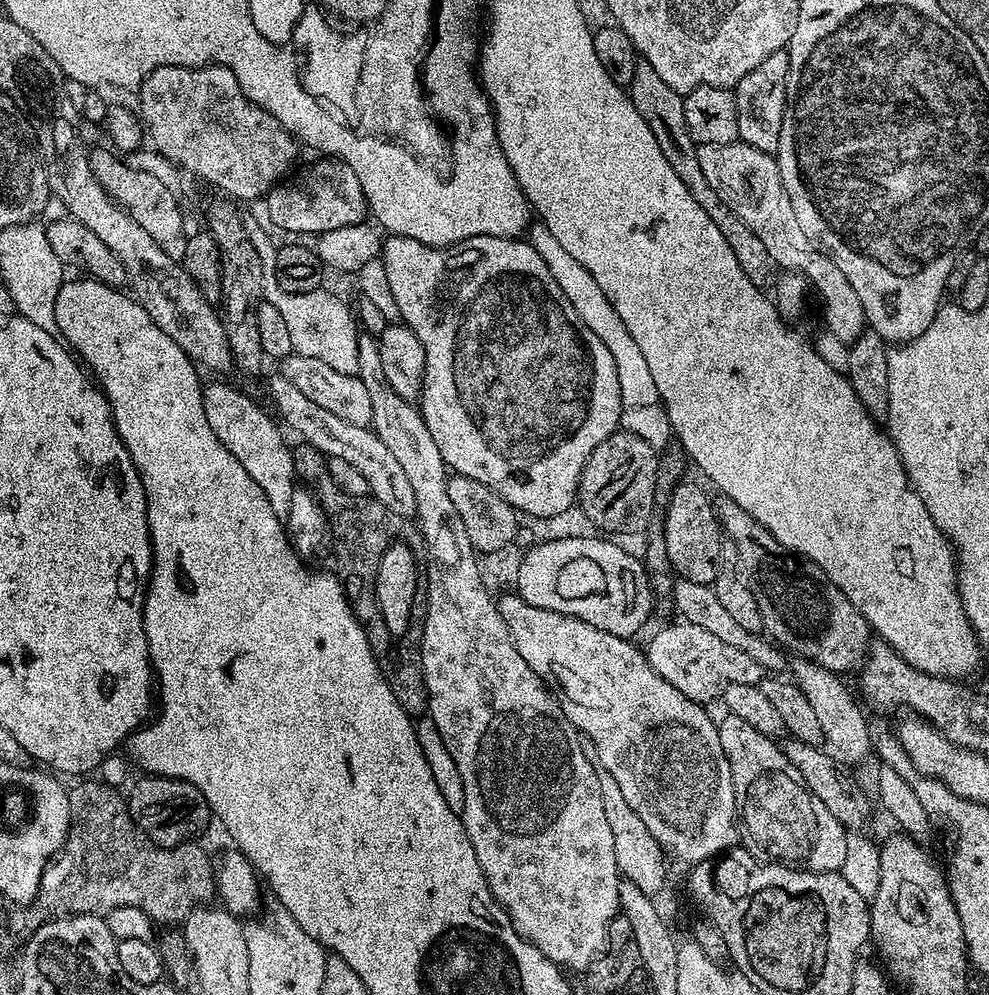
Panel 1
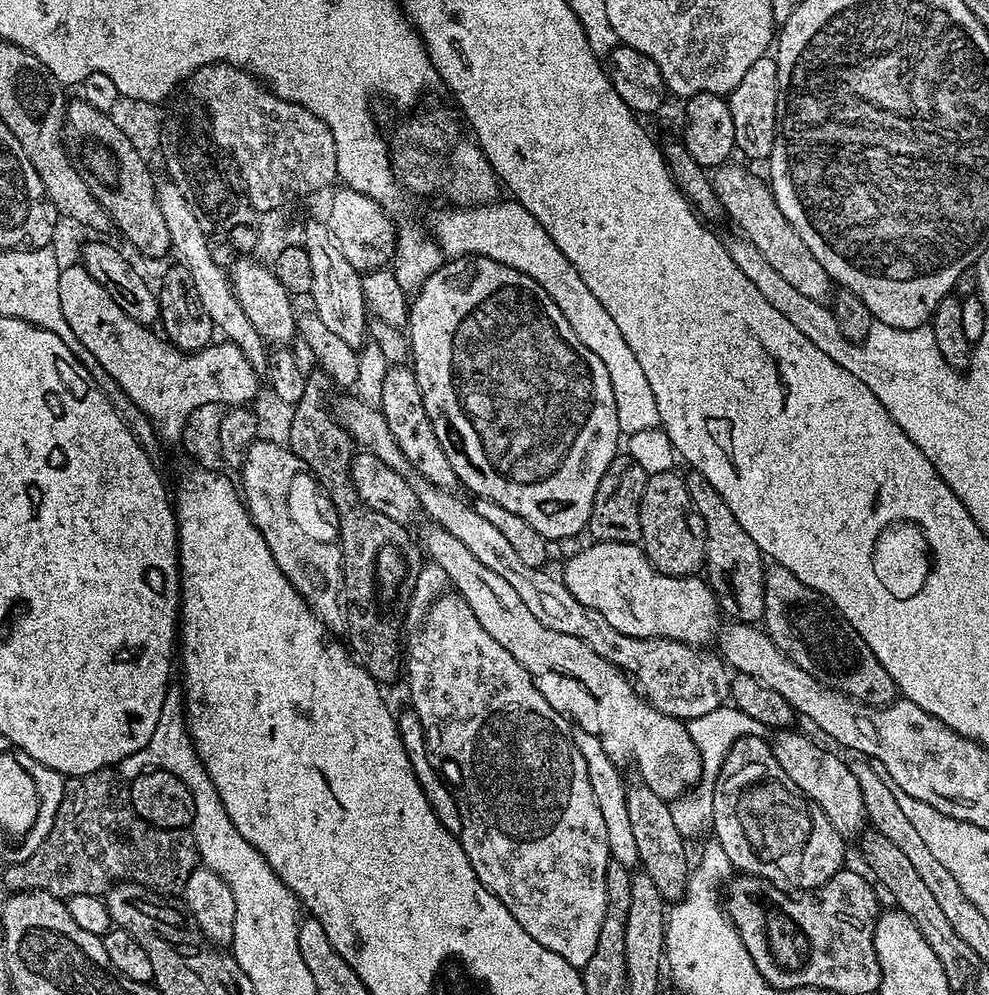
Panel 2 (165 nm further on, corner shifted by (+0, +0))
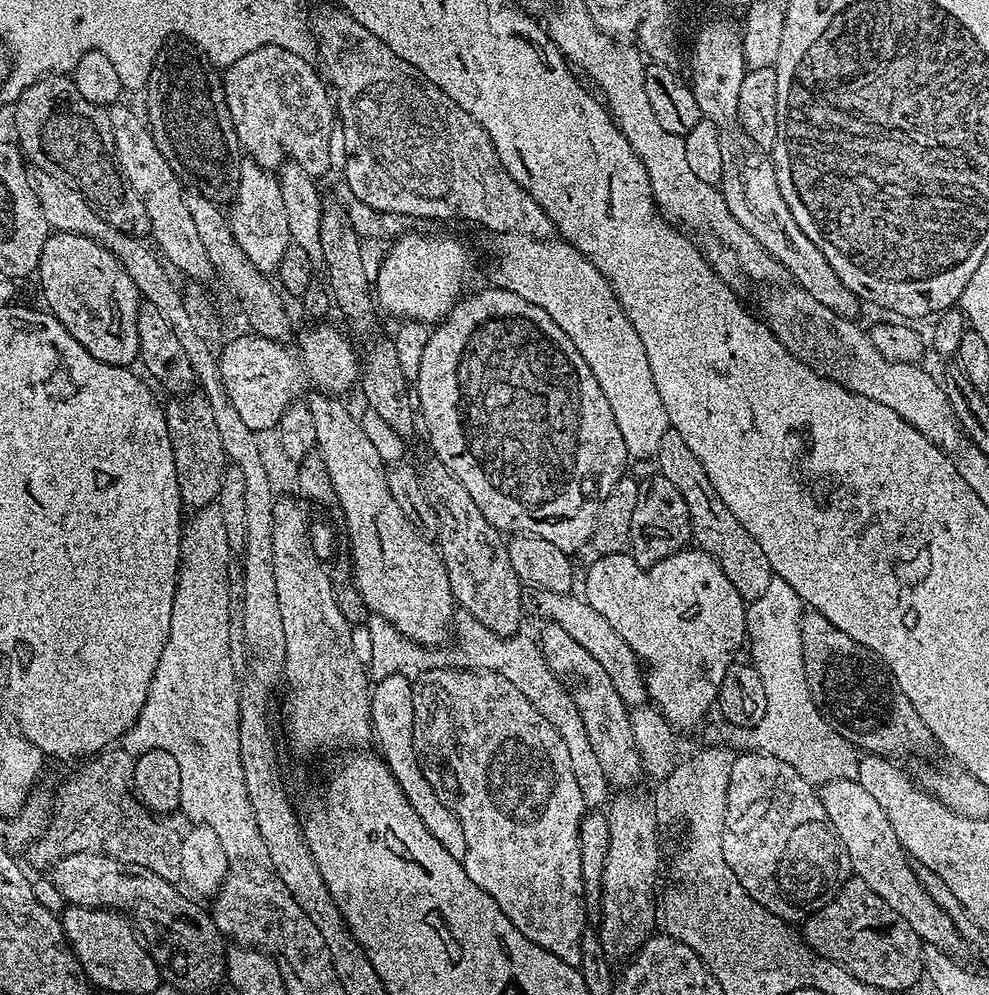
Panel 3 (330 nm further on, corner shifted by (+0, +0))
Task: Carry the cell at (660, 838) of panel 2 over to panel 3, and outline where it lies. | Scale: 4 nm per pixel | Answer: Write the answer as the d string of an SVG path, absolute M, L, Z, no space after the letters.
M545 623L543 627L540 636L538 635L538 643L546 658L546 666L556 676L580 680L576 689L573 687L570 693L582 718L582 726L586 726L586 738L598 757L598 763L602 765L602 774L606 774L613 789L635 789L645 771L638 754L638 745L634 743L634 730L630 727L629 705L618 698L618 690L614 690L614 682L610 682L610 674L602 670L598 658L594 658L590 650L585 650L579 642L574 642L574 638L570 638L562 626Z

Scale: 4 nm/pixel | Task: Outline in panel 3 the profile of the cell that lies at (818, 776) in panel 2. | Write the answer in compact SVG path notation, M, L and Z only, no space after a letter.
M855 779L827 780L819 785L818 795L822 810L826 810L826 818L830 818L830 826L838 830L838 838L842 838L842 846L846 846L851 875L866 882L866 886L870 886L870 890L874 890L874 894L886 902L886 906L891 906L900 917L906 918L910 930L914 930L924 944L936 946L953 958L962 957L960 955L966 951L964 937L956 929L954 921L918 882L913 861L900 844L898 834L894 834L894 826L890 826L886 810L878 806L878 801L866 791L866 786Z

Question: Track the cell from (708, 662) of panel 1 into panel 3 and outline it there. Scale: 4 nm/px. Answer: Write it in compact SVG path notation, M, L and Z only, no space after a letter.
M529 587L521 591L520 598L525 613L533 612L541 616L541 621L562 626L562 630L566 630L574 642L579 642L585 650L594 654L594 658L598 658L602 670L610 674L610 682L614 682L614 690L618 690L618 698L622 698L624 704L635 706L648 700L646 672L641 660L634 654L634 650L630 650L622 634L618 634L618 630L614 630L614 626L610 626L610 622L606 622L606 618L602 618L602 614L598 614L598 610L594 610L594 606L590 606L587 600L572 592Z

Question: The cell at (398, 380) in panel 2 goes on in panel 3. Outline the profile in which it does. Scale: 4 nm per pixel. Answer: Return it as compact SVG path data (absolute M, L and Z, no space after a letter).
M429 459L429 464L422 468L420 481L424 484L426 498L430 498L430 506L434 506L434 514L438 514L438 551L446 566L446 578L450 578L452 599L463 611L471 614L475 620L482 622L486 630L494 630L499 636L515 636L521 631L520 616L525 615L520 594L522 585L518 574L514 574L514 566L510 566L510 554L505 537L486 518L482 518L482 510L474 506L474 498L466 491L466 486L454 478L450 470L439 460Z

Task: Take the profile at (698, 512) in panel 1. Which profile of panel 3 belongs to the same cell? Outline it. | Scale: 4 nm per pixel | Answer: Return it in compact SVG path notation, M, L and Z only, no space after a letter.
M654 475L638 482L638 501L631 522L629 555L640 568L649 568L674 553L681 551L691 541L691 528L686 502L674 487L674 482L662 475Z

